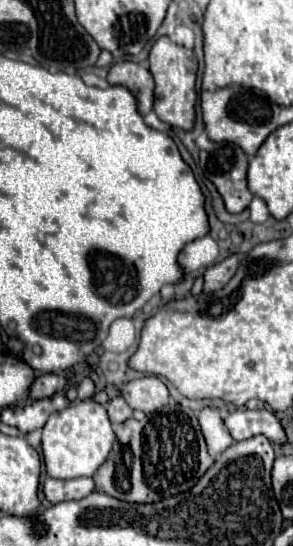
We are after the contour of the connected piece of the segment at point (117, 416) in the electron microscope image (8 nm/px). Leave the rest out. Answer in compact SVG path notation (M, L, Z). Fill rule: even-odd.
M120 395L114 397L114 399L110 399L106 411L108 411L108 417L110 417L112 423L122 423L122 421L126 421L126 419L132 417L132 409L128 407L128 403Z

